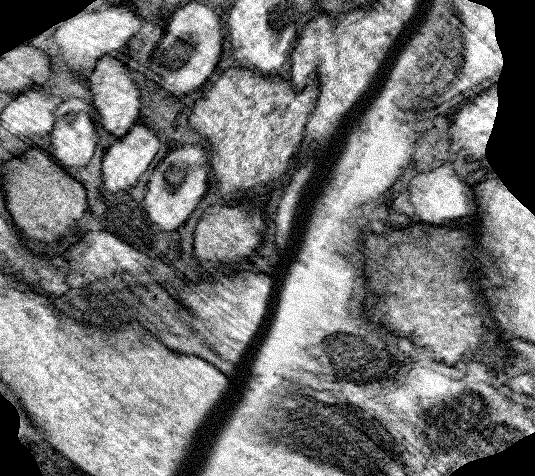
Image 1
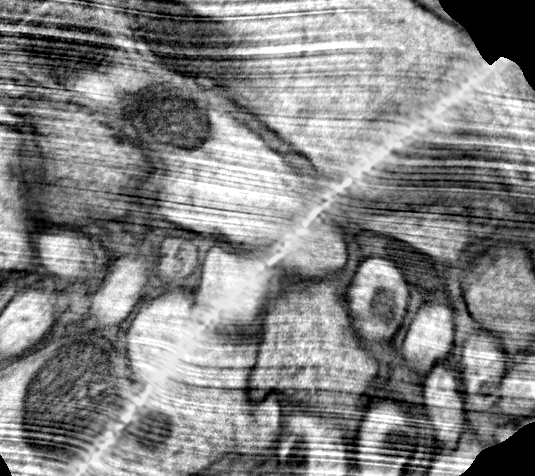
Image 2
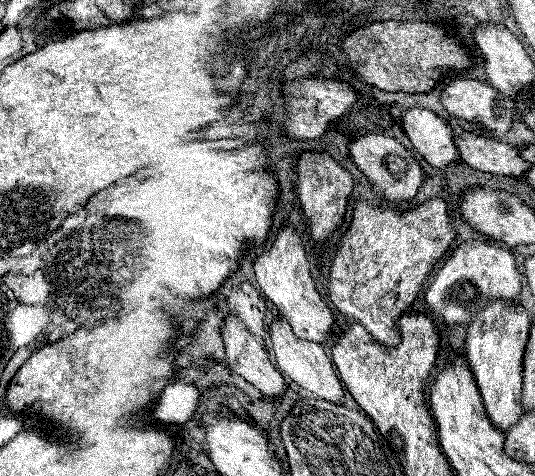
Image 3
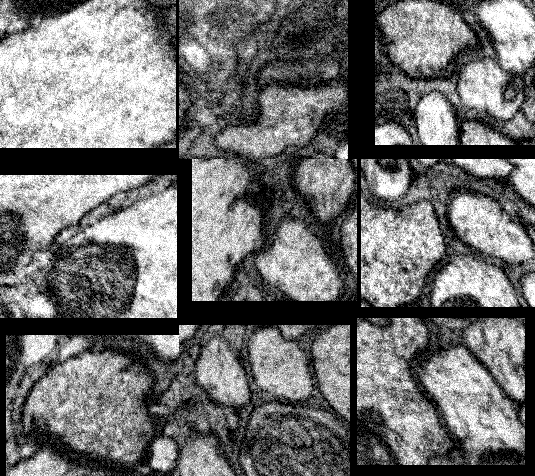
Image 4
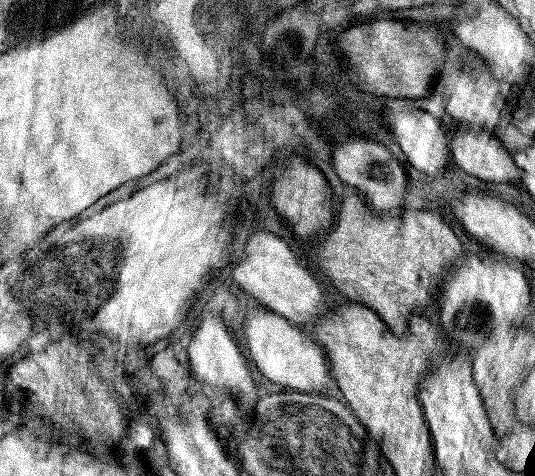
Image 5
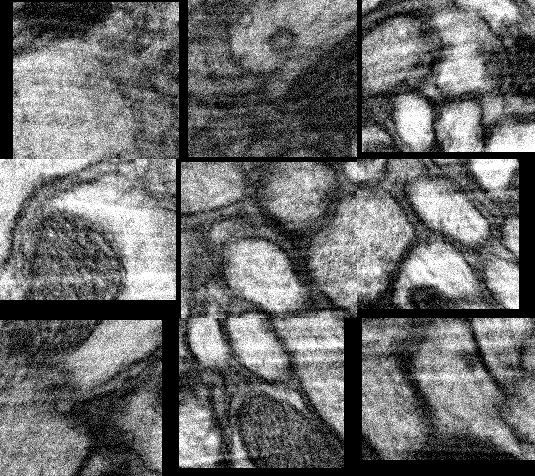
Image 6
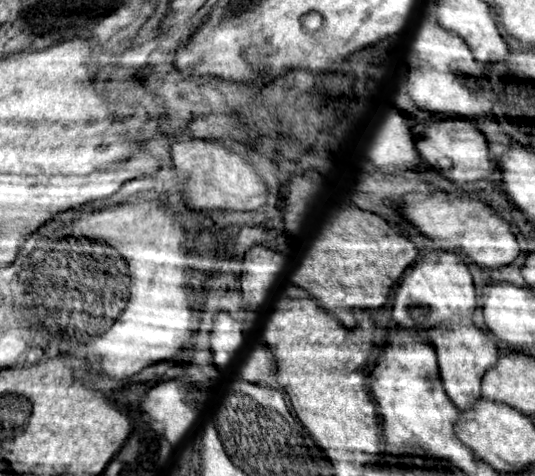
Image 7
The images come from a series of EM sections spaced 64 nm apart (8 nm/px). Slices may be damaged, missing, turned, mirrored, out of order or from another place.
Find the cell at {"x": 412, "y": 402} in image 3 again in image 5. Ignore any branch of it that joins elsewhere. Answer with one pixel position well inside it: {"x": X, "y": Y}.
{"x": 378, "y": 376}

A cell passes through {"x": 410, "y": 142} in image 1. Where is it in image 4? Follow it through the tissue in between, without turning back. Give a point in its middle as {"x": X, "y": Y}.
{"x": 218, "y": 371}

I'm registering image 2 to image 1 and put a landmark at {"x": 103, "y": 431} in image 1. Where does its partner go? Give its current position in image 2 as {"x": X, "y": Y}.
{"x": 438, "y": 75}

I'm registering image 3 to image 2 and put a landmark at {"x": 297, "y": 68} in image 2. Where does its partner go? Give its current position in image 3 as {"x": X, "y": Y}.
{"x": 124, "y": 126}

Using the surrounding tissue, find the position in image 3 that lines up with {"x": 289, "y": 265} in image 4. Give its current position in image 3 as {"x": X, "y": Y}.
{"x": 278, "y": 277}

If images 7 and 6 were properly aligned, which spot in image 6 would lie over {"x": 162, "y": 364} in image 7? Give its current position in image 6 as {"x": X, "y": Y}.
{"x": 135, "y": 367}

